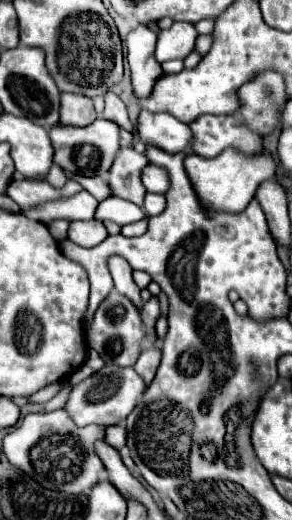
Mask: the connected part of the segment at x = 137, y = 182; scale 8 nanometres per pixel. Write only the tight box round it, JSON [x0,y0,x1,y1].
[108,147,148,205]

